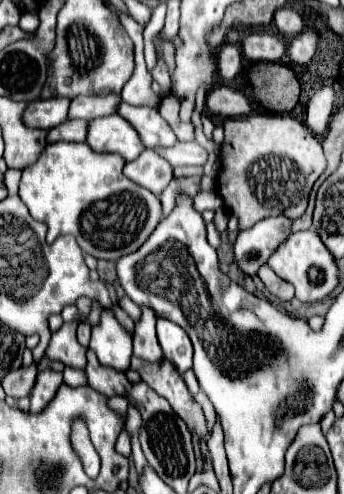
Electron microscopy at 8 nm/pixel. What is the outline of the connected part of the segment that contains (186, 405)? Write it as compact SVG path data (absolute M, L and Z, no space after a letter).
M133 356L129 368L137 370L145 384L149 384L159 396L167 398L167 402L171 404L175 414L187 422L187 426L193 434L203 434L205 438L209 438L203 410L189 394L181 374L173 368L173 364L169 364L167 360L163 360L161 364L149 364L149 362Z

